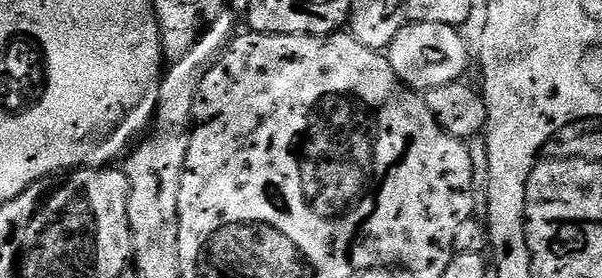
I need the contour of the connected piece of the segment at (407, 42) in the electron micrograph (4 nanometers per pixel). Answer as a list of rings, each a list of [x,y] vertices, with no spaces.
[[[407,22],[388,49],[392,70],[402,83],[415,90],[459,83],[465,77],[462,75],[470,60],[472,64],[472,54],[466,50],[462,34],[452,26],[424,26]]]

